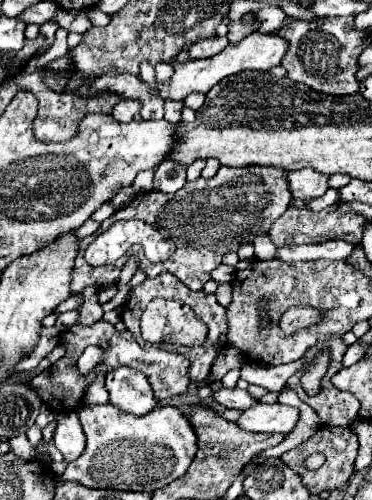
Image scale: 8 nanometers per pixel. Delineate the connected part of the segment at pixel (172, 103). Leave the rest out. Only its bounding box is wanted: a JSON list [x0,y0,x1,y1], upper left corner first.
[164,100,184,124]

